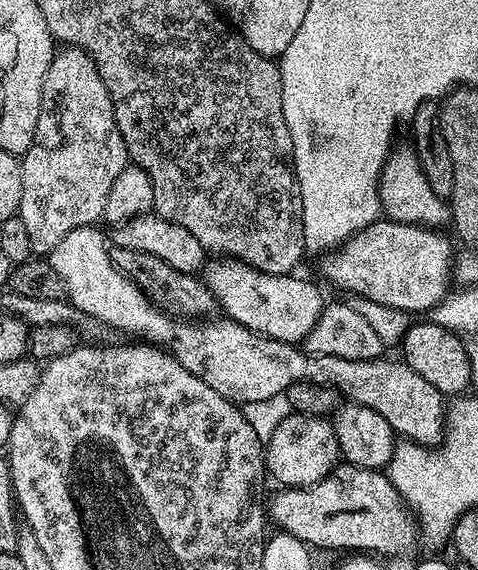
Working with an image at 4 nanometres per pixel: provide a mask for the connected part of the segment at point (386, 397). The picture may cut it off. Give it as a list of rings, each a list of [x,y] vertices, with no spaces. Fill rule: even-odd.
[[[98,225],[75,228],[49,255],[53,272],[57,272],[57,276],[61,276],[63,281],[66,301],[96,323],[104,322],[105,325],[112,326],[123,334],[136,334],[139,337],[136,339],[144,343],[165,348],[168,354],[172,354],[178,360],[181,368],[193,372],[193,376],[205,380],[205,384],[209,384],[213,392],[225,396],[236,404],[266,400],[271,396],[286,394],[293,384],[306,382],[312,386],[326,386],[332,392],[340,390],[347,402],[356,402],[365,408],[373,408],[373,412],[383,417],[385,424],[389,424],[389,428],[394,430],[400,439],[432,448],[442,443],[445,433],[445,395],[437,392],[437,388],[433,388],[433,384],[427,383],[423,377],[417,376],[417,372],[413,372],[413,368],[409,368],[406,362],[402,360],[394,362],[390,356],[375,358],[370,362],[369,360],[341,360],[341,356],[308,354],[298,345],[261,336],[226,316],[215,316],[210,320],[173,318],[159,309],[146,294],[143,294],[141,288],[137,288],[137,284],[123,277],[122,272],[115,267],[111,259],[108,235],[102,234],[99,229]]]

